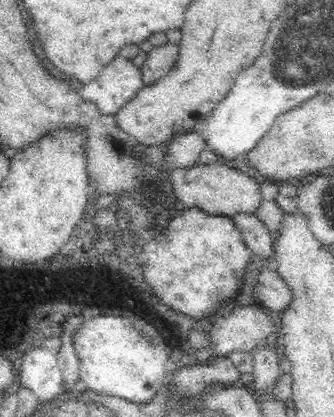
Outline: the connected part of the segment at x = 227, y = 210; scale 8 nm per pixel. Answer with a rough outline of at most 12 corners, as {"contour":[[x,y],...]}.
{"contour":[[224,160],[165,171],[180,204],[255,213],[257,182]]}

